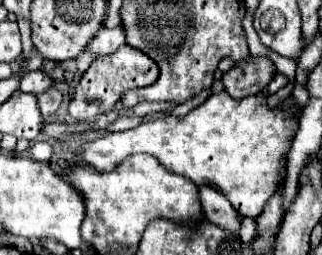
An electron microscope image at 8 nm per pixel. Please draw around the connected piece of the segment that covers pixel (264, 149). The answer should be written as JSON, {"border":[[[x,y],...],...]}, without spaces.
{"border":[[[219,92],[211,94],[199,108],[183,118],[161,116],[125,132],[109,132],[91,142],[85,142],[83,134],[67,134],[63,140],[71,152],[81,156],[83,164],[99,172],[115,170],[119,162],[135,152],[151,154],[165,170],[185,176],[197,186],[211,186],[223,192],[241,216],[257,218],[265,202],[277,190],[283,158],[297,132],[297,124],[287,106],[287,102],[281,102],[277,108],[267,108],[267,98],[263,94],[233,100],[227,92]]]}

